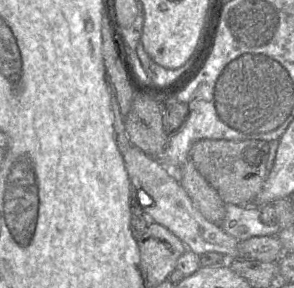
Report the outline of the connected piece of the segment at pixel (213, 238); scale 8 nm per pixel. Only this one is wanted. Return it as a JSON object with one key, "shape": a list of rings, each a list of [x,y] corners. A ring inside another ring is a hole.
{"shape":[[[133,145],[125,153],[122,153],[122,156],[132,187],[144,190],[152,198],[152,205],[143,207],[144,215],[150,221],[166,227],[183,242],[187,249],[199,256],[206,252],[217,252],[228,259],[240,258],[239,241],[227,234],[219,225],[204,218],[180,182],[167,172],[165,165]]]}

